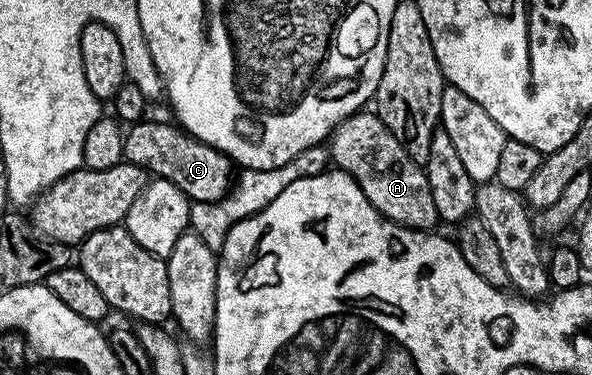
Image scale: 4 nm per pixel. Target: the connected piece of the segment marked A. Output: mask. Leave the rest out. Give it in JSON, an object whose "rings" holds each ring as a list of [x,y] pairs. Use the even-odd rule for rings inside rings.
{"rings":[[[357,112],[345,118],[330,135],[330,158],[335,169],[349,174],[362,188],[366,200],[383,218],[412,230],[433,229],[438,219],[434,208],[434,196],[430,196],[430,184],[424,175],[424,167],[410,160],[406,148],[386,128],[374,112]]]}

